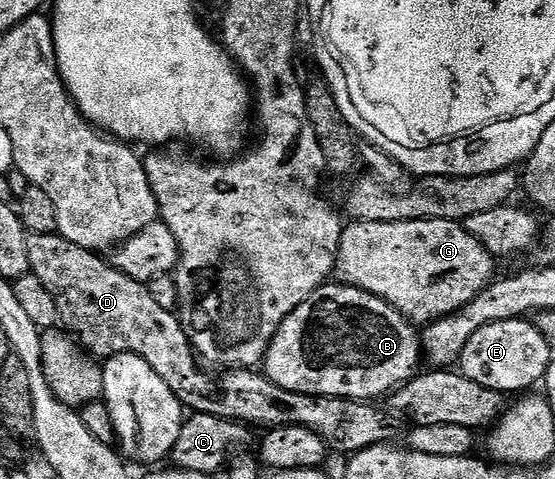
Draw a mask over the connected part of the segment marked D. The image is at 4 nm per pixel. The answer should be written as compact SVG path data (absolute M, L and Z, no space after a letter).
M58 232L30 234L27 250L31 264L29 272L45 283L45 291L49 291L57 303L59 325L95 359L122 353L145 359L145 363L169 383L169 391L177 395L184 410L208 413L248 427L260 425L263 431L307 427L309 431L315 431L335 455L354 455L404 436L404 418L394 411L378 409L378 404L369 401L285 391L285 387L277 387L277 383L255 369L230 370L226 374L227 393L219 393L213 378L195 370L196 362L178 316L160 307L153 295L149 295L144 282L129 279L129 275L117 271L110 260L103 258L102 261L98 252L69 243L69 239L60 237Z

